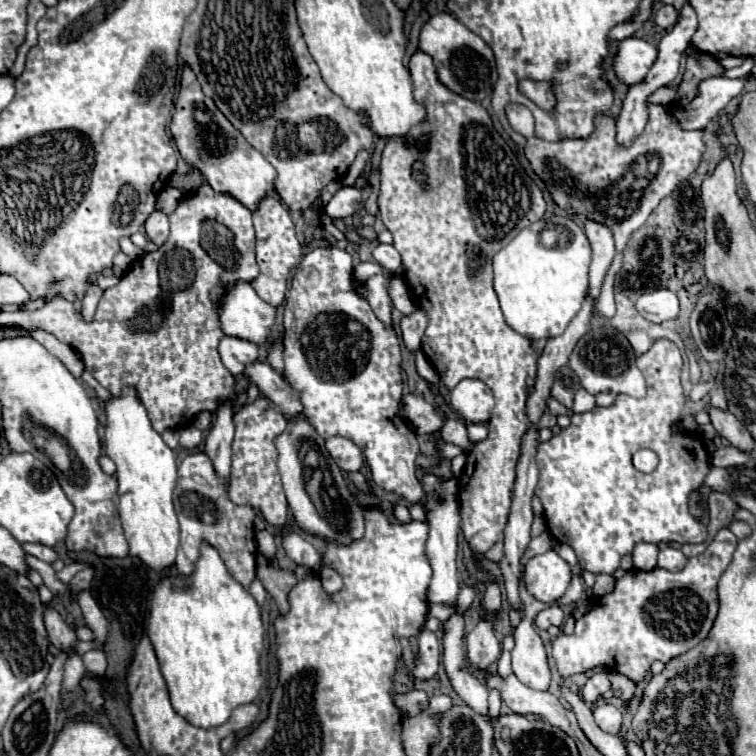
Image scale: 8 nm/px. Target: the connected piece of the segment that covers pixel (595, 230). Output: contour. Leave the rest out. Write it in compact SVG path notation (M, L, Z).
M586 219L584 231L588 235L588 241L592 245L592 265L590 265L590 287L588 293L596 299L600 295L600 285L604 281L606 269L616 253L614 249L614 235L610 227L604 223L594 223L592 219Z

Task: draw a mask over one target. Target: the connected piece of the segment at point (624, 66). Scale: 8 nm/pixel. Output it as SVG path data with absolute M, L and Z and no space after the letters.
M628 37L620 43L620 51L614 59L616 77L626 85L640 83L650 71L650 67L654 65L656 57L658 57L658 49L654 45L650 45L644 39Z

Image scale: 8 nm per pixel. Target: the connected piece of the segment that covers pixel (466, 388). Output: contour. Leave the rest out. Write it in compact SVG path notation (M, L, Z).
M462 379L450 391L450 405L468 423L486 423L494 409L494 395L480 379Z

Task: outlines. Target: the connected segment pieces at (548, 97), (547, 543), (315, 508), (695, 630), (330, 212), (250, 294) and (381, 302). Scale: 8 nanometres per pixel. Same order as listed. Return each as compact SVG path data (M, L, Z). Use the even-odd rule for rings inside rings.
M524 79L518 83L518 89L528 97L532 99L540 109L552 109L556 105L556 99L550 91L550 85L548 83L538 83L538 81L530 81L530 79Z
M542 533L542 535L538 535L538 537L534 537L532 541L530 541L530 545L528 545L528 549L526 549L526 553L524 553L524 559L522 559L522 565L530 559L530 557L534 557L536 553L546 553L548 549L552 549L552 543L554 543L554 539L550 537L550 533Z
M304 419L288 423L286 431L276 437L276 449L280 453L278 469L282 475L286 499L288 499L290 511L292 511L298 527L302 531L306 531L308 535L322 537L326 543L336 543L336 545L350 545L352 541L362 539L362 535L364 535L364 509L356 501L350 487L346 485L340 467L334 463L334 459L330 459L330 453L326 451L326 445L324 445L324 439L314 431L314 427Z
M724 527L702 555L688 559L682 571L672 573L660 567L648 573L628 571L616 581L610 595L598 599L598 603L576 621L572 635L560 633L556 637L552 655L560 675L568 679L574 673L606 667L640 683L654 661L668 663L670 659L694 649L708 635L716 619L716 585L732 561L736 543L736 535Z
M342 187L332 197L332 201L322 205L316 213L318 215L326 215L330 221L346 219L346 217L350 217L356 211L360 199L362 199L362 191L360 189L356 189L356 187Z
M236 283L222 295L220 323L230 337L264 345L272 333L278 307L262 301L248 283Z
M374 275L366 281L366 287L368 287L368 303L374 311L374 315L386 327L392 327L392 307L390 307L390 297L386 293L386 277Z

